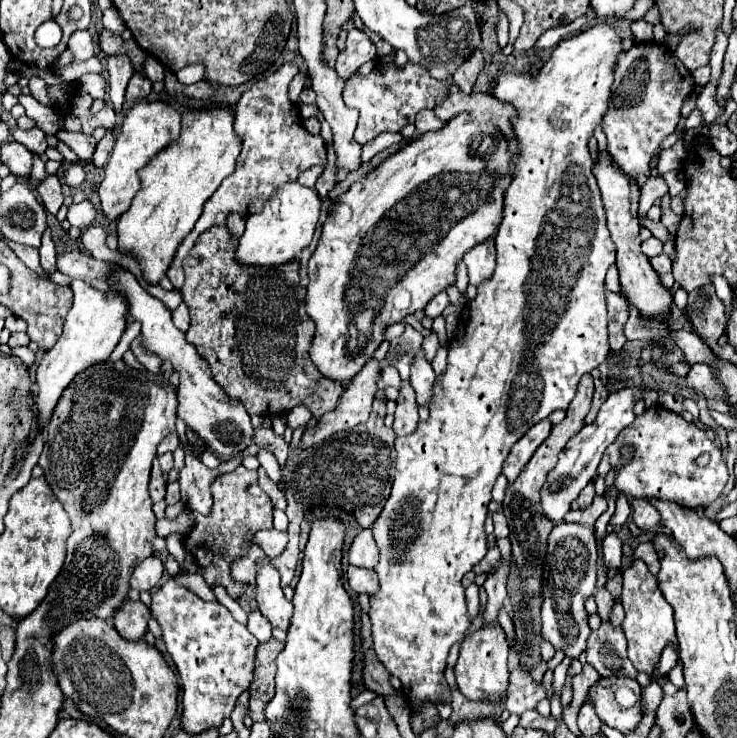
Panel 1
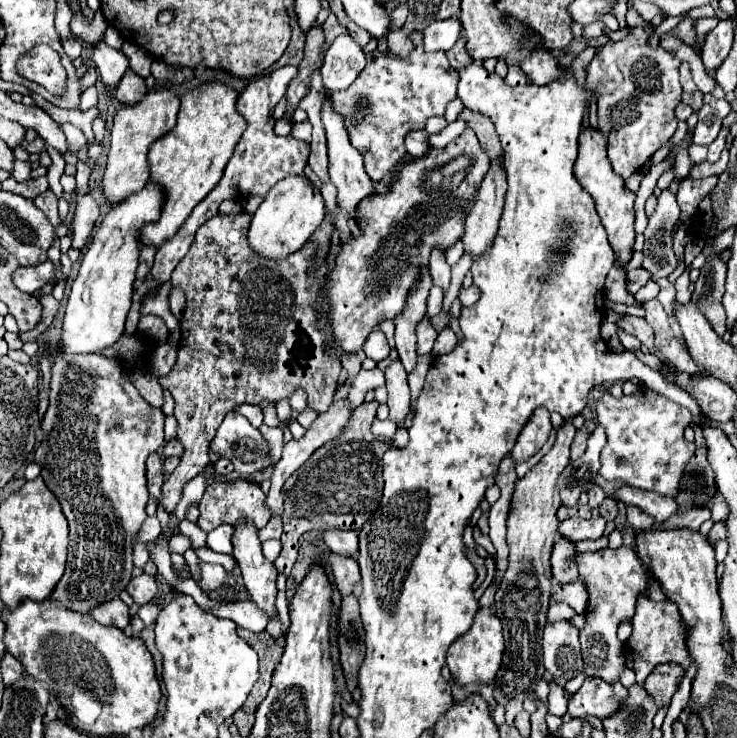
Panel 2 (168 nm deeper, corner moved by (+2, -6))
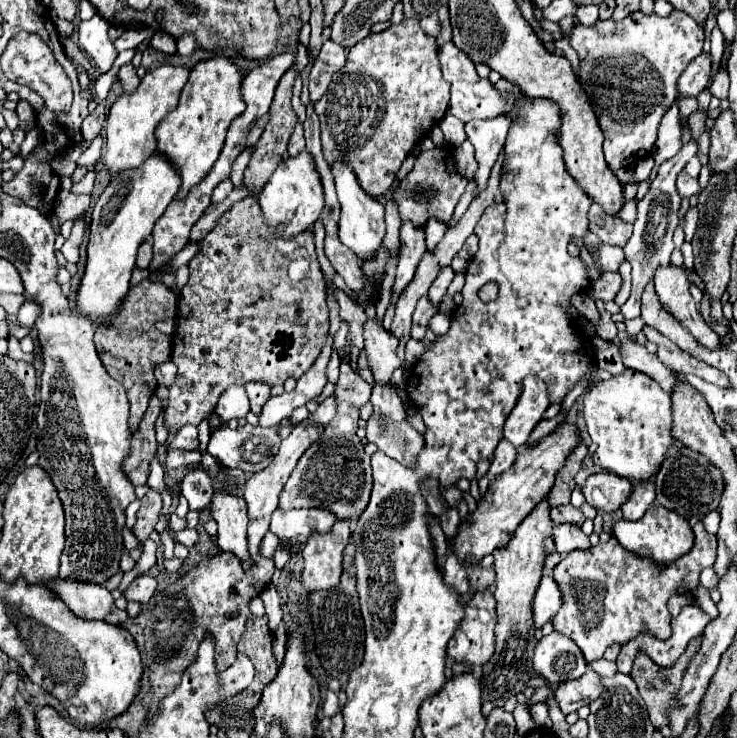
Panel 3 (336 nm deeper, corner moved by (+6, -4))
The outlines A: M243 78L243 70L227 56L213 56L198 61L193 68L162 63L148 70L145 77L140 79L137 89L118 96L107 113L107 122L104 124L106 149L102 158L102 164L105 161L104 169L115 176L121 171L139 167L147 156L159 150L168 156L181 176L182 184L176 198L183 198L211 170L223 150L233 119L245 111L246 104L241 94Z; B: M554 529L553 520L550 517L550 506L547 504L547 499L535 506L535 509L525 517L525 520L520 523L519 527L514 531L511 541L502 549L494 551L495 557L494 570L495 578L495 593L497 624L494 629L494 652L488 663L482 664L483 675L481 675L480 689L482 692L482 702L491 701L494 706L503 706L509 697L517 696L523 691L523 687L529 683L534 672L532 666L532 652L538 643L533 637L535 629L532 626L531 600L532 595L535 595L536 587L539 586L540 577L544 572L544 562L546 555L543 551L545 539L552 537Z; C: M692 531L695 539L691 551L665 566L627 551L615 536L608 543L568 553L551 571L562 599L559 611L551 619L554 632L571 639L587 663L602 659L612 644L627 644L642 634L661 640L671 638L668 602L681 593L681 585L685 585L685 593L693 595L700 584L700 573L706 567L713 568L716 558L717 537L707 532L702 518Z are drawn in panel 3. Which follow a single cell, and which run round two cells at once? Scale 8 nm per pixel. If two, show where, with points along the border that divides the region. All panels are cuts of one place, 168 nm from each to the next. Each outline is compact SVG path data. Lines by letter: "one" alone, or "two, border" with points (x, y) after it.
A: two, border (190, 68), (176, 105), (155, 127), (157, 149)
B: one
C: one

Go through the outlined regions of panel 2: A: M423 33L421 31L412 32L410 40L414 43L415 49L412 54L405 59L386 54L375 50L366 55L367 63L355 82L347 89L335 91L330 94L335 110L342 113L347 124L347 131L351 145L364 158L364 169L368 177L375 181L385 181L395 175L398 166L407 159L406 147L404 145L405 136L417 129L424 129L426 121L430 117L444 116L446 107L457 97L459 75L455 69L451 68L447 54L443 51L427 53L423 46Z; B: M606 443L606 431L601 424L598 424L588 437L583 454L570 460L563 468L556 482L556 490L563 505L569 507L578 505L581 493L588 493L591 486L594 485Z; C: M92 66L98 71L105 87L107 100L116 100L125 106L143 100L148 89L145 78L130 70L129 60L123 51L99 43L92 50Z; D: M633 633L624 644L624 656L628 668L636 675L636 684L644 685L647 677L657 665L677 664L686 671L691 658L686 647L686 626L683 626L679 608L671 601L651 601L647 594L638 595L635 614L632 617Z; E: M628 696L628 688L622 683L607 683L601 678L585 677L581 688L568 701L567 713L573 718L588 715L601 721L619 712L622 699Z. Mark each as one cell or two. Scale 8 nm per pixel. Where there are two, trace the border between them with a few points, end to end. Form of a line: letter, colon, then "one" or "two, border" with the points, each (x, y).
A: one
B: one
C: two, border (129, 70), (122, 75), (116, 85), (113, 98)
D: one
E: one

